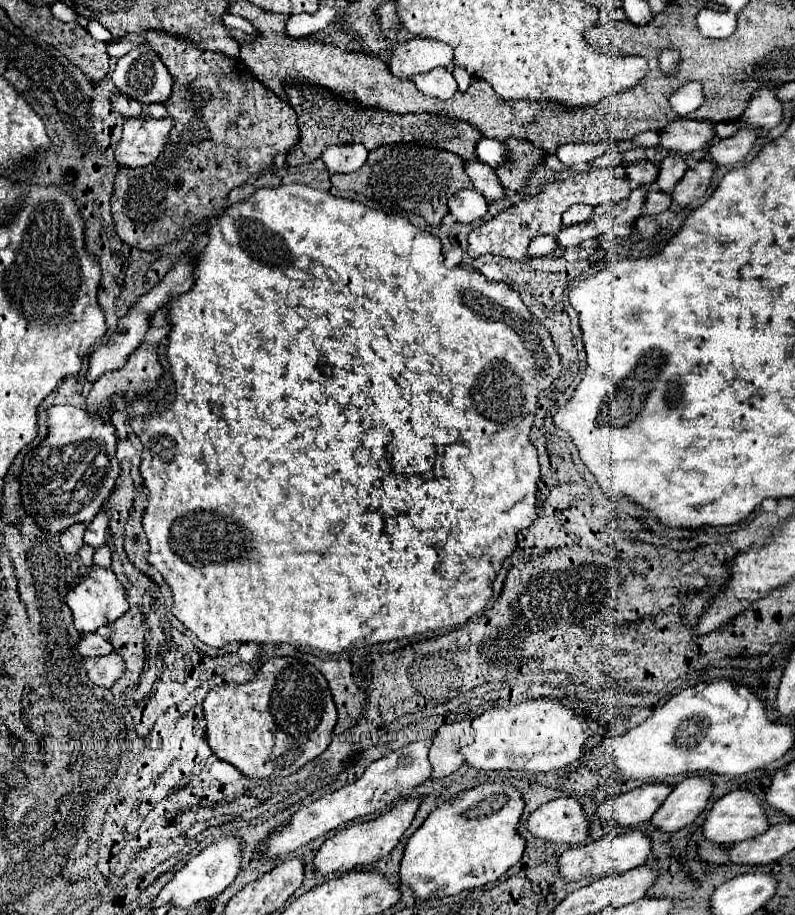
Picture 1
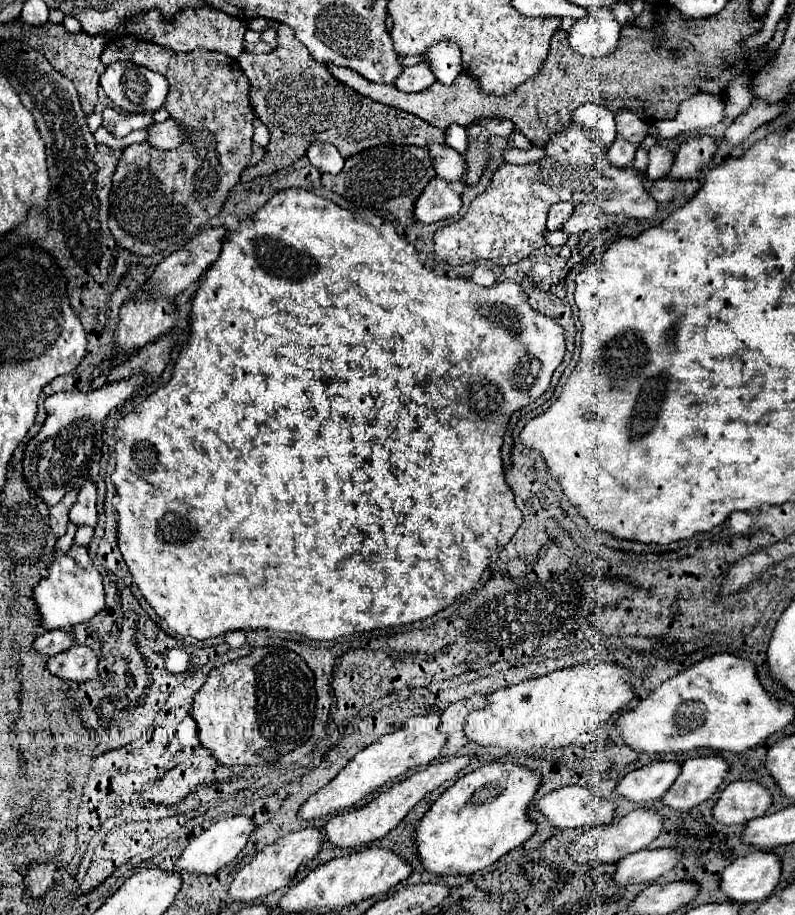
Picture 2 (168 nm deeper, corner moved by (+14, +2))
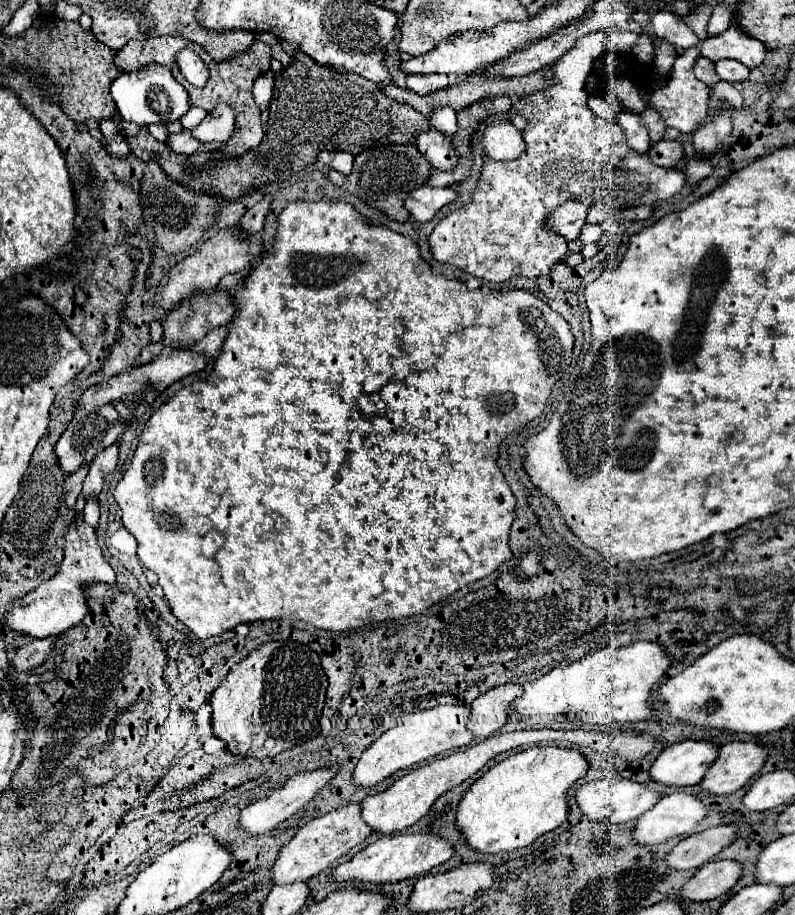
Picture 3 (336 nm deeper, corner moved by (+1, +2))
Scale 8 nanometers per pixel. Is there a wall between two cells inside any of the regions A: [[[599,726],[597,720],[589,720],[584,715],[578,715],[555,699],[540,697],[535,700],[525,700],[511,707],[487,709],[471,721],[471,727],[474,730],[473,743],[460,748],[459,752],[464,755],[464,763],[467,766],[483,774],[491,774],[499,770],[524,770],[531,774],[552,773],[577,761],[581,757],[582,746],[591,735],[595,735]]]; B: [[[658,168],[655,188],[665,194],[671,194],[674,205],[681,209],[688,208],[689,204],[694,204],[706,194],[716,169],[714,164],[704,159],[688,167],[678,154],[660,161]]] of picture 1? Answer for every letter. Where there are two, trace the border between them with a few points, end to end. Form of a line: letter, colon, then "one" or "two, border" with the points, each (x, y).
A: one
B: two, border (688, 167), (679, 180), (670, 193)

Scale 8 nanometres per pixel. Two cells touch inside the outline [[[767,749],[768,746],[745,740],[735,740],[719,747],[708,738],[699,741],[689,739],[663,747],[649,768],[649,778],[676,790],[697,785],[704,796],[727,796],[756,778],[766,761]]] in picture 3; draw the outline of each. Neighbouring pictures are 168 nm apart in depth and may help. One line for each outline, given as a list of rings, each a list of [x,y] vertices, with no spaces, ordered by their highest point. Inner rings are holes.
[[[708,738],[699,741],[689,739],[672,744],[672,746],[663,747],[661,753],[654,759],[654,763],[649,768],[649,778],[653,782],[660,782],[660,784],[676,790],[683,790],[685,786],[698,785],[706,770],[710,768],[710,765],[718,756],[718,751],[718,744]]]
[[[733,741],[719,747],[718,756],[697,787],[704,796],[727,796],[756,778],[768,755],[768,746]]]

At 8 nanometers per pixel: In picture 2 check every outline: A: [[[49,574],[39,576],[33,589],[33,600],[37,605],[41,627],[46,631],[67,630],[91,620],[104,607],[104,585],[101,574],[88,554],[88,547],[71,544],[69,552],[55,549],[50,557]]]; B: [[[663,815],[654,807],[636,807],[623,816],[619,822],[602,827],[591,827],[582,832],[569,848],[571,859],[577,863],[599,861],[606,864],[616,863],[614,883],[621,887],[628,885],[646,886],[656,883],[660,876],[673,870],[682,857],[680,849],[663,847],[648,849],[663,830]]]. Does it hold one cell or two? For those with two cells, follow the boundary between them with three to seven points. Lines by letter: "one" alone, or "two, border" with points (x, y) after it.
A: one
B: two, border (647, 849), (639, 849), (629, 853), (615, 862)

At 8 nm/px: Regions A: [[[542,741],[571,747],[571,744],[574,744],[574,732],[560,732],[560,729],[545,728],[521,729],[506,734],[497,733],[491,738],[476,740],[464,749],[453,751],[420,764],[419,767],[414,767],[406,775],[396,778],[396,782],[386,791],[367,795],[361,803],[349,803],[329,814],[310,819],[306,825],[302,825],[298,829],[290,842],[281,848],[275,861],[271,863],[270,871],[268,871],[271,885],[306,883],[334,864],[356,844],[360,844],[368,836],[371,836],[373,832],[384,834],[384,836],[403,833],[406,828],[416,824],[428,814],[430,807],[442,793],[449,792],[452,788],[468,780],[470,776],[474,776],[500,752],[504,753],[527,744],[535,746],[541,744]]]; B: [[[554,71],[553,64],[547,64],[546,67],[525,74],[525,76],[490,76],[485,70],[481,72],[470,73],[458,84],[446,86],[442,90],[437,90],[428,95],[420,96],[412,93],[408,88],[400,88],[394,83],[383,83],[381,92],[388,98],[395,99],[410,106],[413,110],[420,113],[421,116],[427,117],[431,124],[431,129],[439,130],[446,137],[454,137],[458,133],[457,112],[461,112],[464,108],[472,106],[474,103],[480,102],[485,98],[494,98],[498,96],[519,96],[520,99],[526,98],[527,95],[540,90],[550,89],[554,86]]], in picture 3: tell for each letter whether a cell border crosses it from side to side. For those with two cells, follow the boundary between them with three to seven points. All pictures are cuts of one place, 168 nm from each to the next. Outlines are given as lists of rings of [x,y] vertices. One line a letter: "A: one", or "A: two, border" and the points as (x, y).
A: two, border (361, 803), (361, 819), (373, 831)
B: two, border (456, 112), (450, 106), (443, 105), (427, 117)

